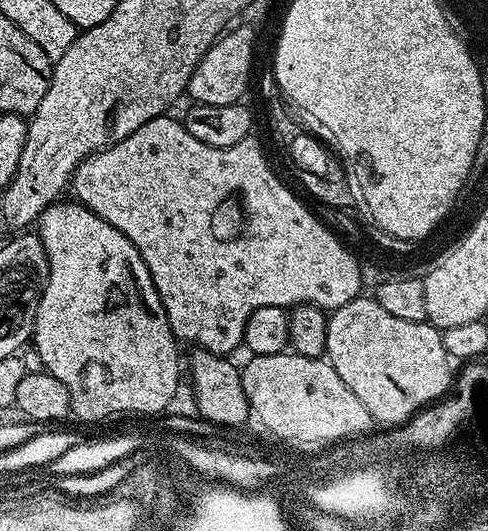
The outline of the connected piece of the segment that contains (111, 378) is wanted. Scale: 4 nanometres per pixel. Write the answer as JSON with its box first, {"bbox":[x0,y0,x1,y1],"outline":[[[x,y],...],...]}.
{"bbox":[34,200,180,422],"outline":[[[57,200],[53,202],[52,205],[42,211],[38,219],[38,233],[48,257],[48,282],[44,285],[44,291],[40,297],[34,327],[36,354],[40,357],[41,364],[44,365],[41,367],[50,376],[54,376],[54,380],[66,384],[66,392],[70,396],[70,411],[73,415],[77,414],[84,422],[100,422],[103,418],[110,417],[111,414],[163,415],[169,409],[167,406],[171,404],[172,397],[175,396],[176,389],[180,386],[180,354],[176,351],[178,339],[172,334],[164,305],[154,288],[154,280],[150,276],[138,248],[134,248],[134,244],[130,244],[130,240],[126,240],[122,231],[106,224],[106,220],[102,220],[81,202],[75,200],[64,201]]]}

